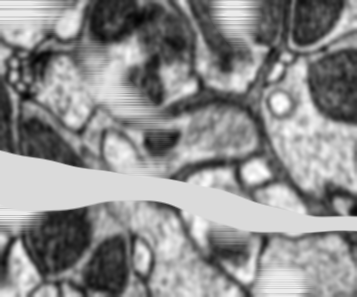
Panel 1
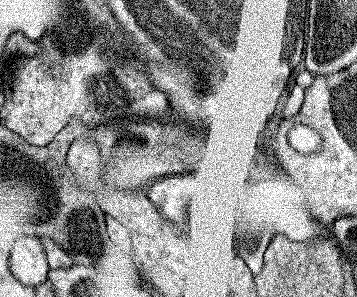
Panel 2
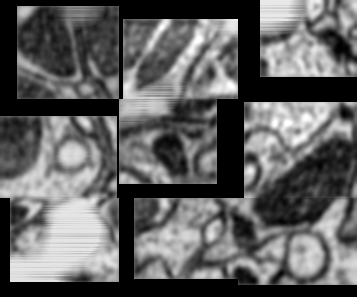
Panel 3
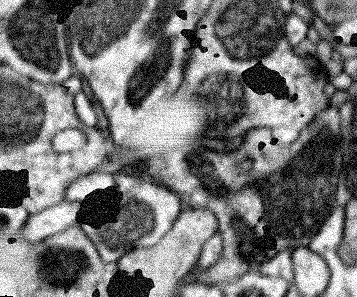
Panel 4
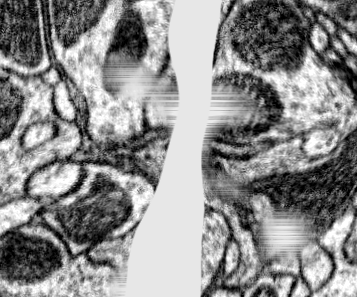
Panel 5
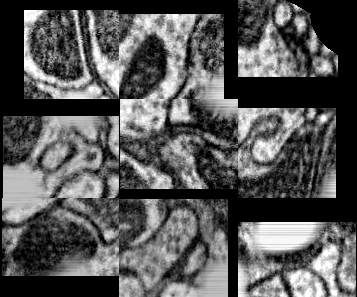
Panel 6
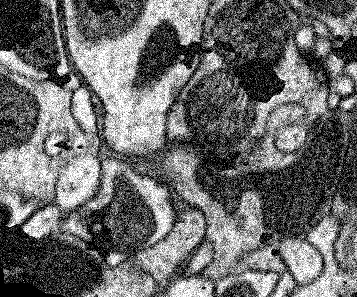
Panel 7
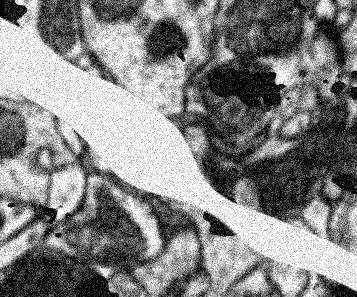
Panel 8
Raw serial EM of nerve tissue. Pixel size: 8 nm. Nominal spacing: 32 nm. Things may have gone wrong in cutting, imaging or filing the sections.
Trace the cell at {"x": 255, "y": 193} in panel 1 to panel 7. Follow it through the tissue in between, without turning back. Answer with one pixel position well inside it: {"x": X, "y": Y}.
{"x": 48, "y": 218}

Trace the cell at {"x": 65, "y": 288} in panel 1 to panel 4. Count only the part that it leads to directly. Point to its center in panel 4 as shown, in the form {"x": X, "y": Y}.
{"x": 283, "y": 266}

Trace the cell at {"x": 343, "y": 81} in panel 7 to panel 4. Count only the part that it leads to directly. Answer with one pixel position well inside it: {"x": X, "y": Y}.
{"x": 342, "y": 81}

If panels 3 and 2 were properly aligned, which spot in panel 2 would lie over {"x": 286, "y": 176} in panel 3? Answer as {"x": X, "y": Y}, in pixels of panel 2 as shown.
{"x": 43, "y": 164}

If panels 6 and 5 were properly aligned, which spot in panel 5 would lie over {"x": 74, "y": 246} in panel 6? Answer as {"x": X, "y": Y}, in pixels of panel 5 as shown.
{"x": 45, "y": 261}

